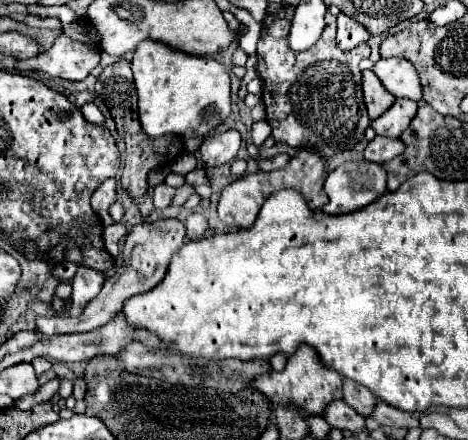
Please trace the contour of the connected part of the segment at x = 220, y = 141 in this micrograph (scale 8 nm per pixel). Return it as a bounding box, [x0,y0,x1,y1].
[199,130,241,170]

